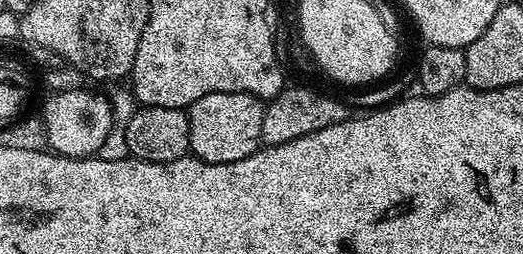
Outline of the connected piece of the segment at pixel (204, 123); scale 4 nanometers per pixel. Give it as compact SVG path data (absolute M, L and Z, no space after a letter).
M218 92L197 98L186 109L189 118L190 155L210 164L241 162L261 147L261 118L264 101L248 92Z

